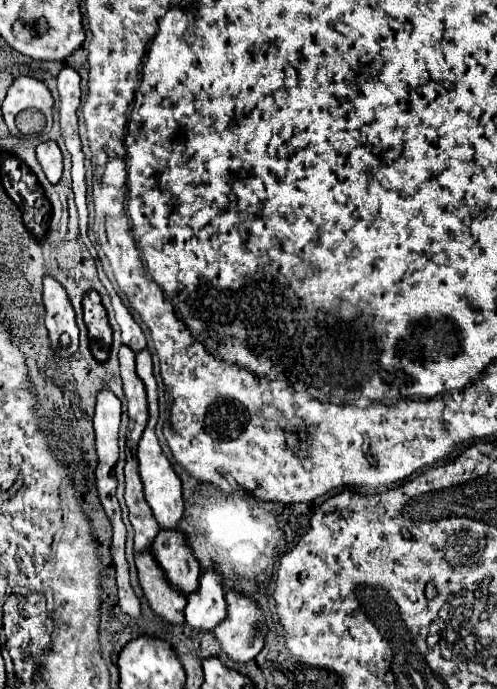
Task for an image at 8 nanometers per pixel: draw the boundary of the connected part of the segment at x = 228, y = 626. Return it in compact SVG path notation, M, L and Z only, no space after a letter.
M228 592L226 602L228 616L220 628L214 630L216 642L230 660L242 664L250 662L262 650L268 626L258 606L242 594Z

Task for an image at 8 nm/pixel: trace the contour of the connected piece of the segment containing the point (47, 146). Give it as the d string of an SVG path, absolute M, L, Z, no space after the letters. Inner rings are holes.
M42 142L36 148L38 154L38 162L46 174L46 178L50 180L50 184L56 184L62 178L62 152L58 148L56 142Z

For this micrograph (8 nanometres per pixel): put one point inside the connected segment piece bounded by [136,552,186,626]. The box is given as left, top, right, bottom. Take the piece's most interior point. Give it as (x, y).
(168, 604)

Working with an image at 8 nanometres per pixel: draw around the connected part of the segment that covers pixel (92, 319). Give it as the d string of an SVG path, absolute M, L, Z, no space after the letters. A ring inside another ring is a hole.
M88 292L82 300L84 306L84 322L88 328L90 338L90 350L98 362L106 362L108 358L108 346L112 346L112 328L106 318L106 310L100 302L98 292Z

